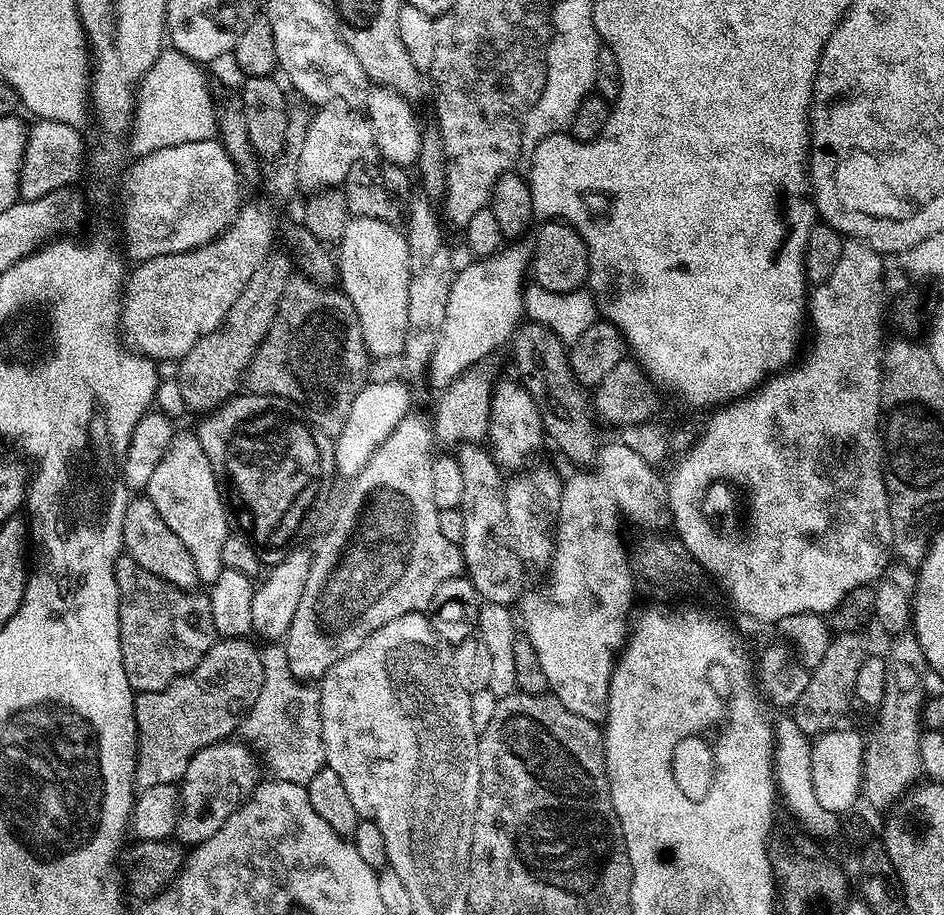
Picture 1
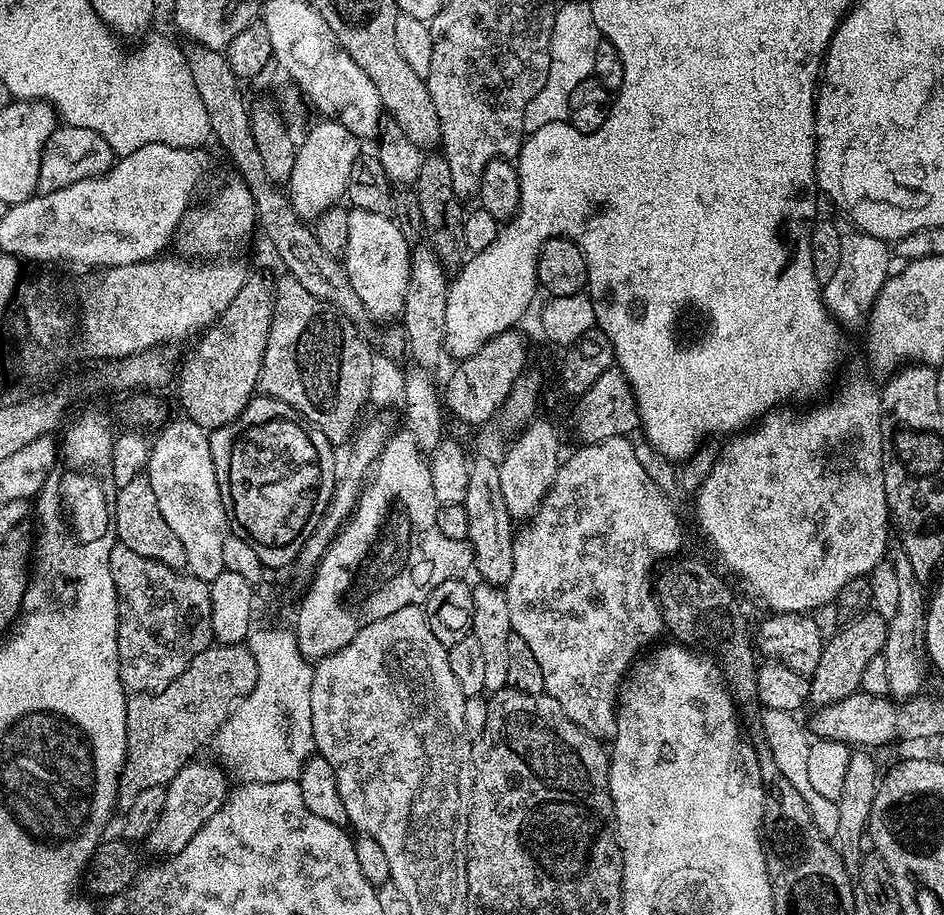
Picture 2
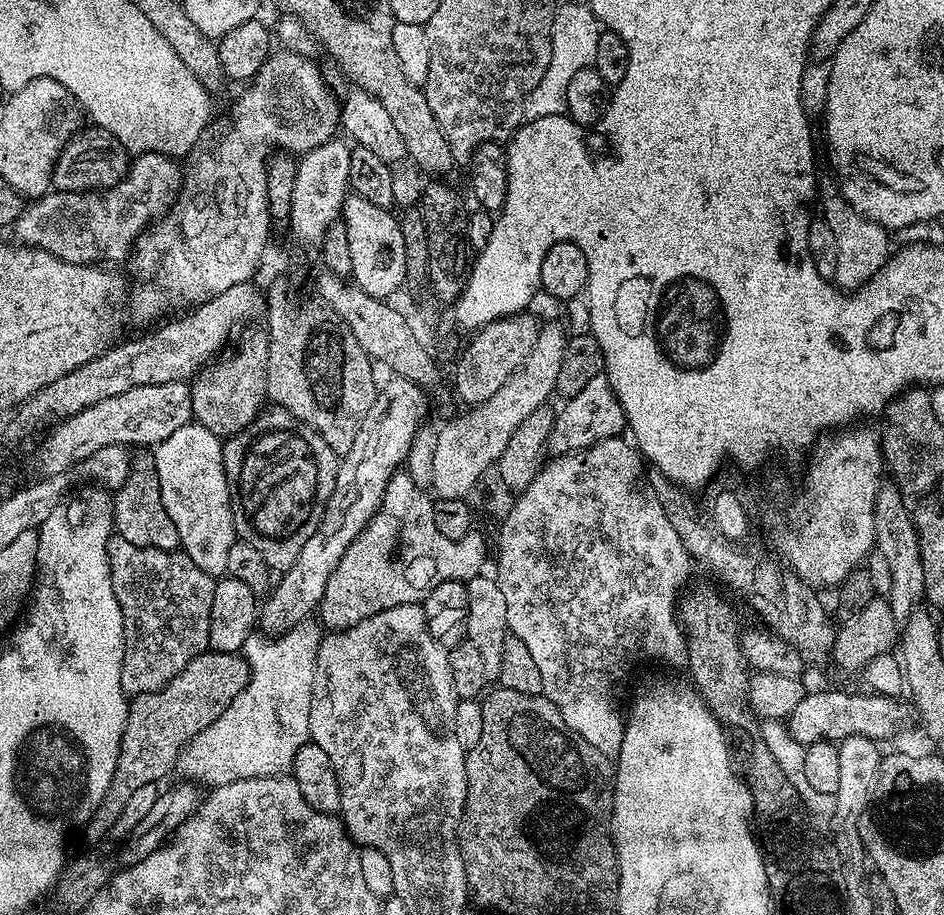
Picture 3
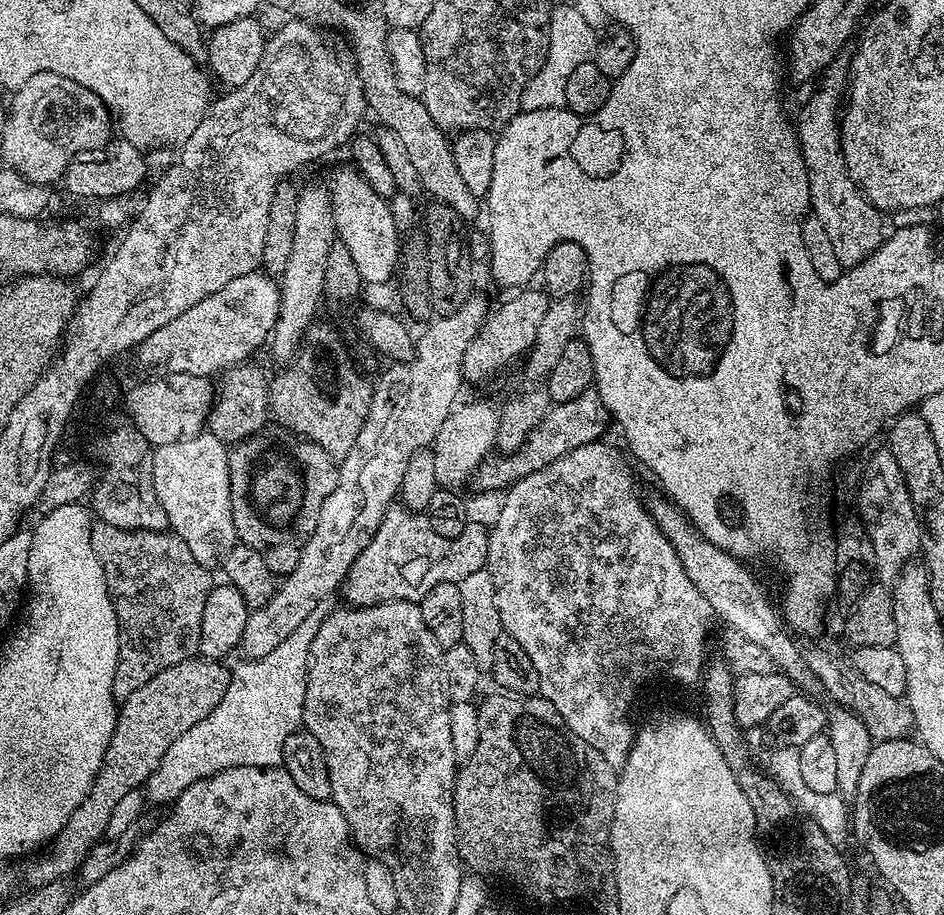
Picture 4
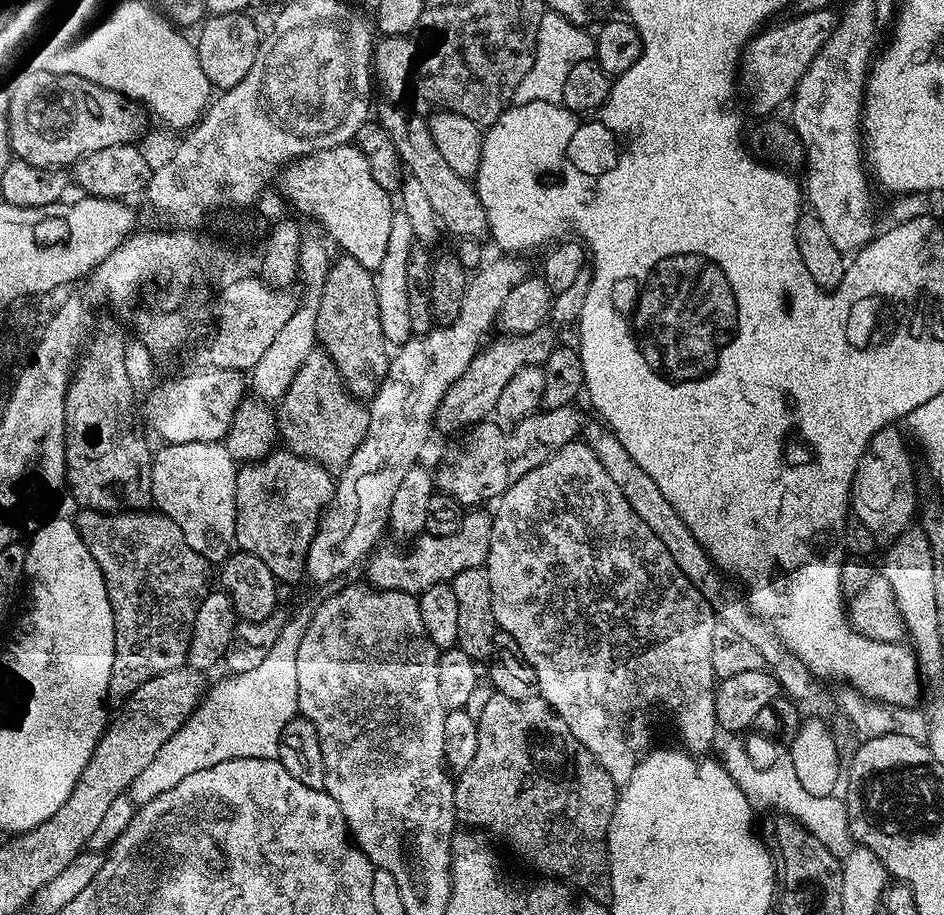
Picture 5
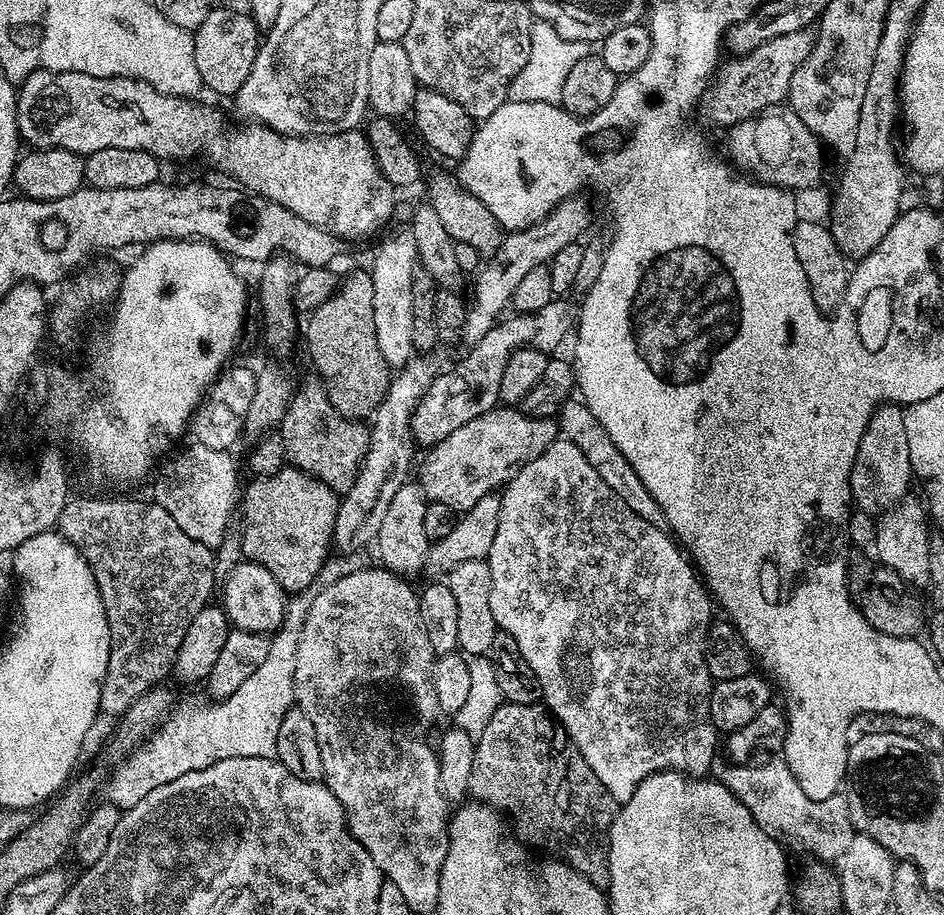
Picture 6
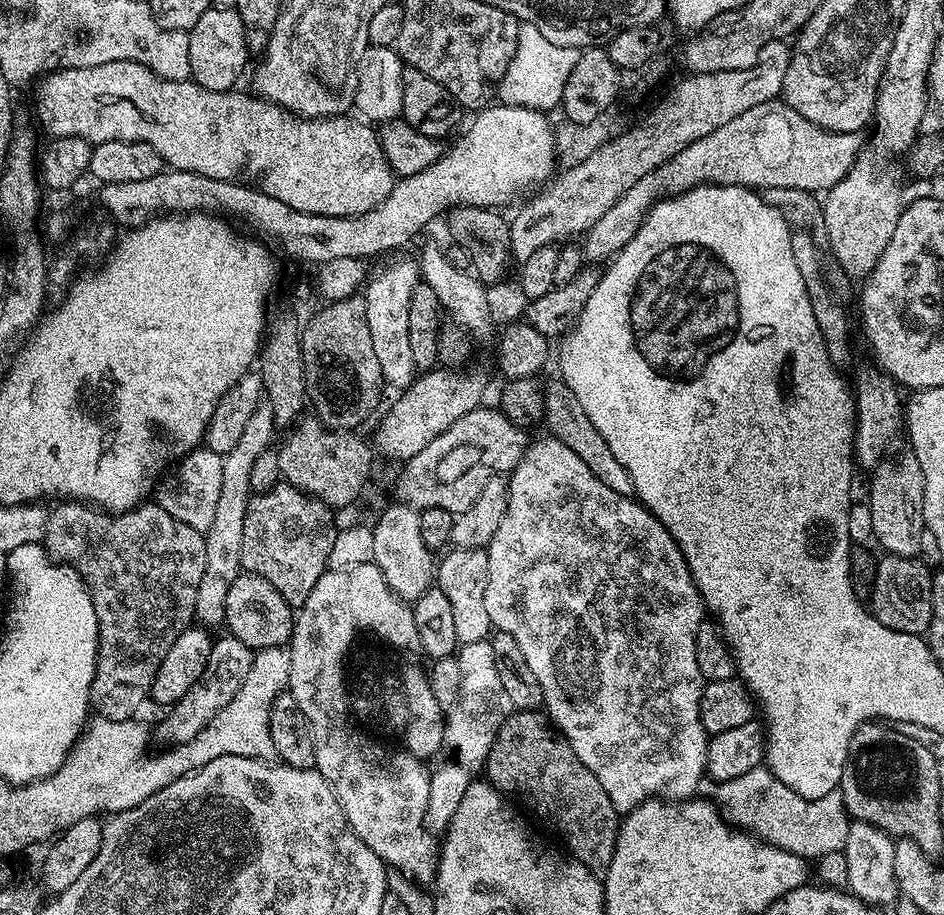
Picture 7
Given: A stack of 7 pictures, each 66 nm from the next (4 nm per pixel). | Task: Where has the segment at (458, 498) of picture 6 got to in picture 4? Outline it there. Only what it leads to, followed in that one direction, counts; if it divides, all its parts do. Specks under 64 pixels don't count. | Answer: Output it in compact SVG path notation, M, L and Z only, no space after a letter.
M594 390L579 394L568 402L553 403L546 418L538 422L536 429L517 452L493 454L480 463L474 484L484 492L499 493L501 490L507 490L522 478L526 478L526 474L534 474L534 470L542 470L542 466L550 466L550 462L570 454L570 450L597 443L603 437L600 435L607 430L608 424L610 425L610 417L606 410L606 402L602 402L602 398Z

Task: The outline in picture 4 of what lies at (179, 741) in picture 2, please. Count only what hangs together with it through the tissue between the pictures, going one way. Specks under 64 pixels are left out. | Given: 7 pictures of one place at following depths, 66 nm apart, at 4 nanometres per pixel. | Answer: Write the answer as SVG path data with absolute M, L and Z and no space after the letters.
M183 660L178 662L178 666L162 670L162 674L154 674L146 686L138 686L130 698L122 701L114 734L104 755L104 764L92 783L88 797L82 806L78 806L78 810L74 810L74 814L70 814L66 824L47 847L27 861L29 864L24 868L24 880L29 884L29 889L35 890L55 880L71 877L72 871L75 873L81 869L87 852L105 839L106 822L110 822L110 814L114 806L118 806L122 794L130 794L132 788L143 789L150 774L158 770L158 764L172 743L182 738L190 726L202 722L202 718L206 718L206 714L210 714L210 710L222 702L230 679L224 667L218 660Z

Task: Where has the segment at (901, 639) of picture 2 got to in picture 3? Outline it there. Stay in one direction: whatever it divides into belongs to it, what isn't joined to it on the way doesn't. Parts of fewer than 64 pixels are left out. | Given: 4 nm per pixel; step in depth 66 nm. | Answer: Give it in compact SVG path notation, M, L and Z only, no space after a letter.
M891 482L881 483L874 498L874 534L876 535L874 548L882 552L890 570L890 588L886 599L896 621L903 622L911 612L917 611L919 604L916 603L921 603L924 579L916 527L902 502L902 494Z

